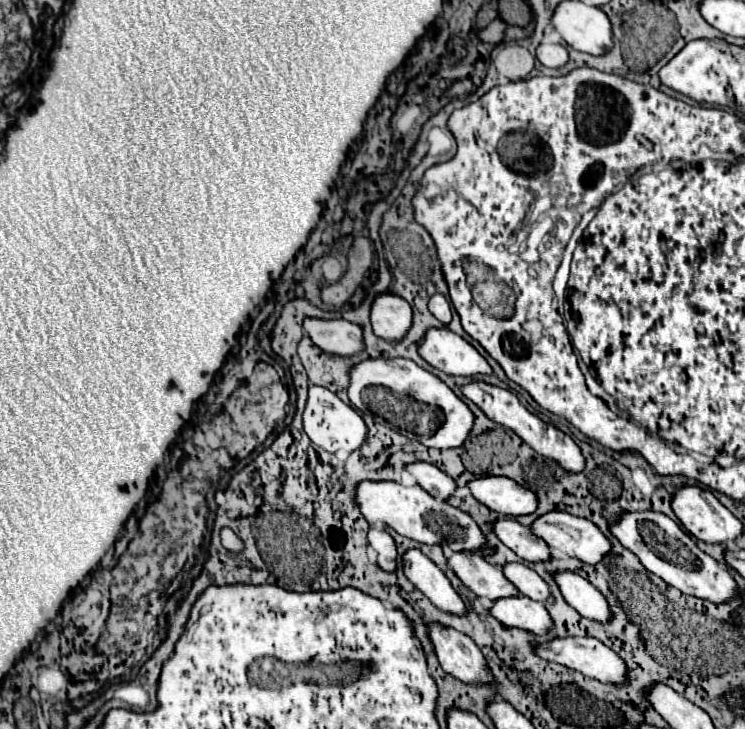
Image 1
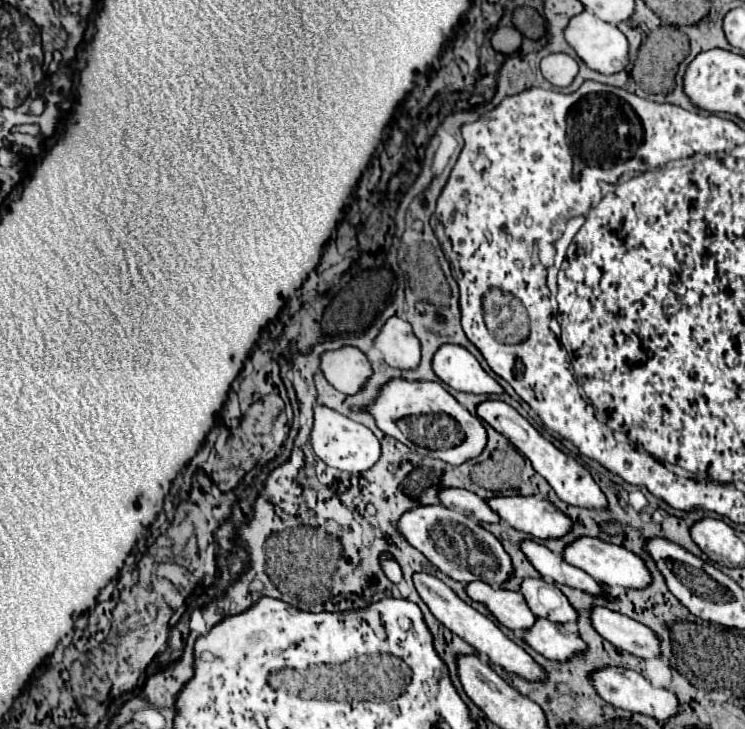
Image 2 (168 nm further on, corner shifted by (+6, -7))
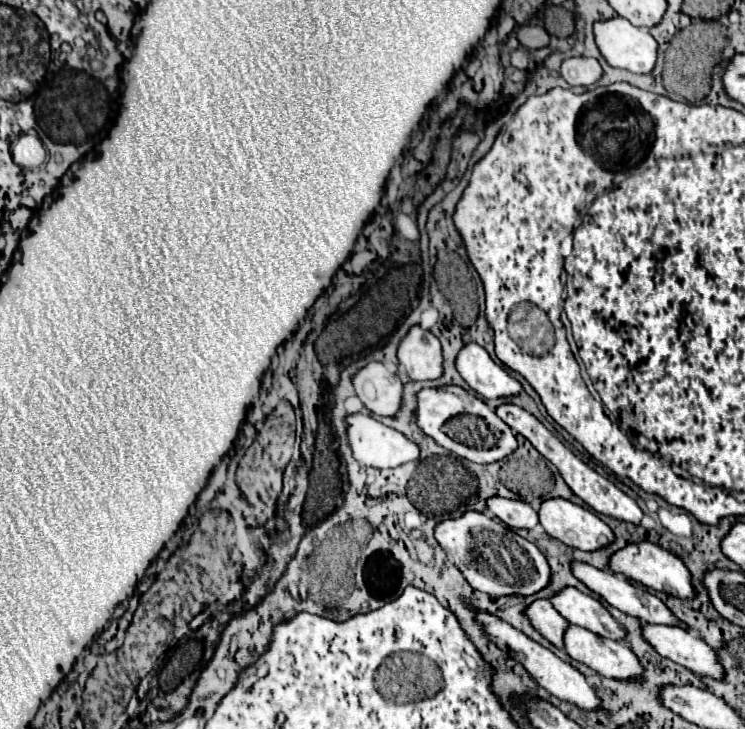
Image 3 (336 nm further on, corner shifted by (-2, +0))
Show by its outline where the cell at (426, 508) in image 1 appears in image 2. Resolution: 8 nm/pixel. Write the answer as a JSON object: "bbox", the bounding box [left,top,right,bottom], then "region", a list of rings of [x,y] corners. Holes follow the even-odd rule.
{"bbox":[396,505,512,587],"region":[[[420,505],[404,511],[396,521],[396,529],[434,567],[464,585],[482,579],[492,587],[500,587],[512,573],[512,561],[502,543],[490,531],[482,529],[476,519],[470,519],[460,511],[450,511],[442,505]]]}

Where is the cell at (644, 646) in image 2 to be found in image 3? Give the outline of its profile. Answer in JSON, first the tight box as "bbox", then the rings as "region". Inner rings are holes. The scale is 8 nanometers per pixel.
{"bbox":[644,624,726,680],"region":[[[644,624],[644,638],[656,648],[660,656],[670,658],[700,678],[724,680],[726,676],[716,650],[712,650],[698,634],[686,632],[678,626]]]}

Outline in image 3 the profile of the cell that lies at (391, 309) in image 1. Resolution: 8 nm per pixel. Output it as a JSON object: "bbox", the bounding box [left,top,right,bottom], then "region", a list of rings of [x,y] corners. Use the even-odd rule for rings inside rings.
{"bbox":[398,326,444,380],"region":[[[420,326],[410,328],[406,338],[400,342],[398,362],[412,380],[436,380],[440,374],[444,374],[440,340]]]}

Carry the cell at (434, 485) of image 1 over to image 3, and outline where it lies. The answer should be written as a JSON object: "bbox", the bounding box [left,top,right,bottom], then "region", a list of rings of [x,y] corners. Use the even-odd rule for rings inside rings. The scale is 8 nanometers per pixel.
{"bbox":[488,498,538,530],"region":[[[490,498],[488,512],[498,516],[510,528],[526,528],[532,530],[538,524],[538,512],[532,504],[524,500],[506,500],[506,498]]]}

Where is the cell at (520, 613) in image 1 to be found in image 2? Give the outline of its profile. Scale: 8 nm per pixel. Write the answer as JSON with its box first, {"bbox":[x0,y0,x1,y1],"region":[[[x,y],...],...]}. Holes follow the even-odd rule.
{"bbox":[522,617,586,661],"region":[[[542,617],[536,619],[536,625],[532,625],[532,629],[522,631],[522,639],[534,651],[554,661],[566,661],[574,653],[586,649],[586,643],[578,637],[576,631],[568,631],[564,625]]]}

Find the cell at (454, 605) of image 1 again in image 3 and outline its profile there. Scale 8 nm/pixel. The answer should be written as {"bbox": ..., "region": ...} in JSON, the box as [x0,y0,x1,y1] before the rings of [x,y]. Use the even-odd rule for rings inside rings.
{"bbox":[478,612,602,710],"region":[[[478,612],[478,620],[486,626],[488,636],[490,636],[502,650],[506,650],[512,658],[516,658],[516,660],[532,674],[532,678],[534,678],[542,688],[546,688],[550,694],[554,694],[556,698],[560,698],[560,700],[564,700],[564,702],[570,702],[570,704],[574,704],[574,706],[578,706],[578,708],[582,708],[582,710],[602,710],[602,702],[600,702],[596,690],[588,684],[586,676],[580,674],[574,666],[570,666],[568,662],[560,660],[554,652],[550,652],[548,648],[544,648],[544,646],[540,646],[538,642],[530,640],[526,634],[522,634],[520,630],[512,628],[510,624],[506,624],[504,620],[500,620],[500,618],[496,618],[496,616],[488,614],[488,612]]]}

